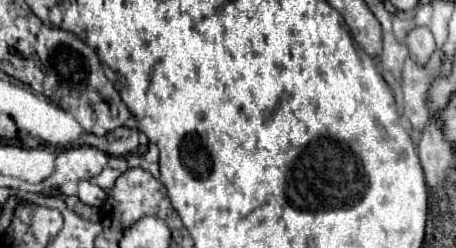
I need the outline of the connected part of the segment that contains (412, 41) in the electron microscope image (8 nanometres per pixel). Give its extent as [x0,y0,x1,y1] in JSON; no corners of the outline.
[404,26,436,64]

